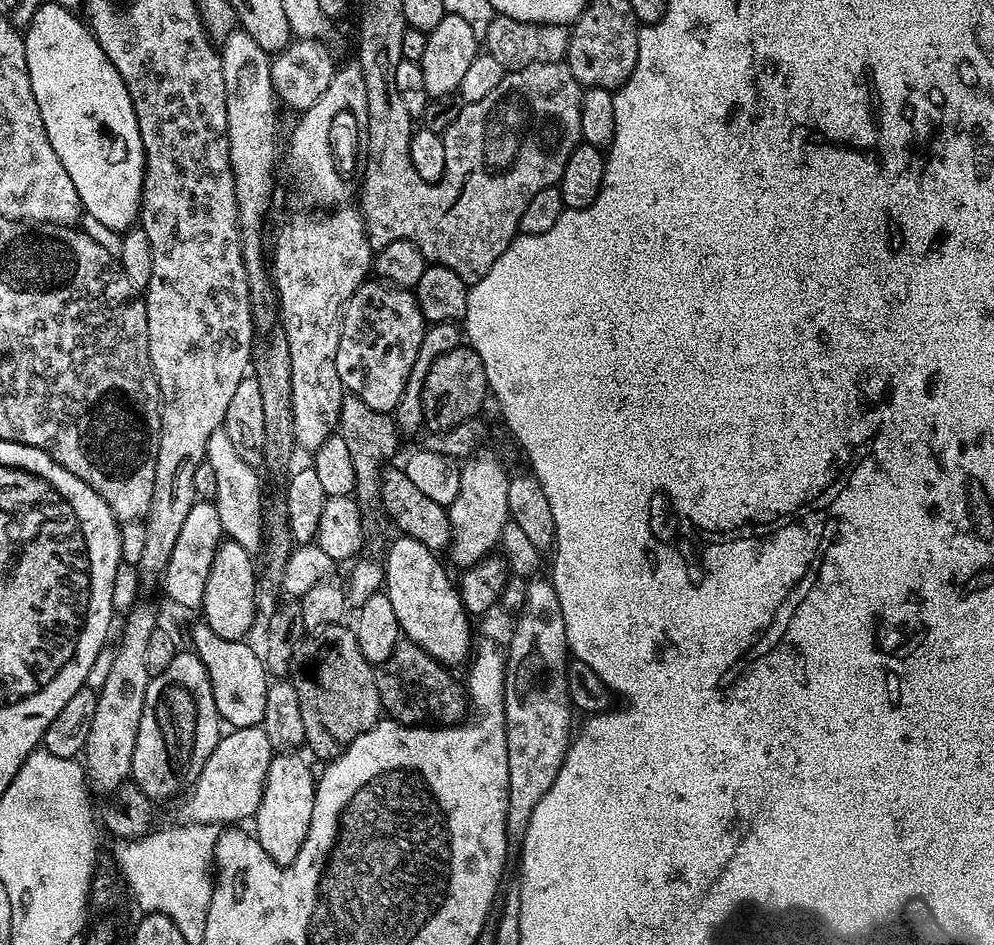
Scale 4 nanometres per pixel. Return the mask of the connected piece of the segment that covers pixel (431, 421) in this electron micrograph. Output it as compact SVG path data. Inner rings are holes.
M461 346L442 354L442 358L438 358L438 362L434 362L434 366L430 366L418 403L423 423L429 424L427 427L433 432L446 432L454 426L465 424L468 420L473 419L477 415L475 412L483 406L484 399L489 399L489 396L488 379L486 370L482 366L482 358L478 358L478 354L471 346Z

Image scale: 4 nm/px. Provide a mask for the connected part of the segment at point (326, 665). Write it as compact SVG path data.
M347 623L331 624L325 628L317 628L311 634L305 635L304 639L299 641L292 655L292 664L298 666L296 676L294 672L294 683L298 690L298 706L302 706L302 726L304 727L304 744L309 748L318 759L323 762L331 762L336 757L343 754L350 746L350 742L354 742L354 738L358 738L358 734L362 734L366 730L370 730L376 725L376 721L381 719L382 709L380 706L380 695L378 694L378 686L376 685L377 669L366 658L362 658L362 650L358 650L358 638L355 631L351 627L347 628Z

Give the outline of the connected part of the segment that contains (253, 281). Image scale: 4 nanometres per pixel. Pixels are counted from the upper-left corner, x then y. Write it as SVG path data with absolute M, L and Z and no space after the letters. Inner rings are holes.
M234 30L219 45L220 61L222 62L222 78L226 78L226 126L228 127L228 141L230 142L230 166L234 174L234 194L238 202L238 218L240 219L240 241L242 242L242 258L246 266L246 278L250 286L250 306L252 307L252 322L257 329L268 328L272 330L278 324L278 304L275 299L275 289L270 277L270 268L266 263L266 248L264 252L264 219L268 216L268 203L272 200L272 171L276 168L276 108L278 109L278 101L276 99L276 91L272 85L272 56L266 50L262 50L262 46L258 46L258 42L254 42L254 38L250 38L250 34L246 34L242 30Z

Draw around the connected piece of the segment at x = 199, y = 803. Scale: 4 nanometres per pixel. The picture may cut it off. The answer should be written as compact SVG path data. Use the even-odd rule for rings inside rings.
M263 727L231 729L232 733L221 735L216 748L206 758L202 774L187 793L183 819L189 824L214 824L232 826L255 817L262 802L266 774L274 755L270 738L266 738Z

